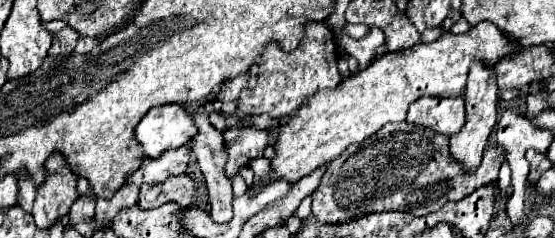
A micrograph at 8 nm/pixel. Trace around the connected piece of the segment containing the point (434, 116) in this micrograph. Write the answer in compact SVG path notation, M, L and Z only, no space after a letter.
M424 96L410 104L408 124L418 124L430 128L432 132L454 136L464 126L464 96L456 98L432 98Z

